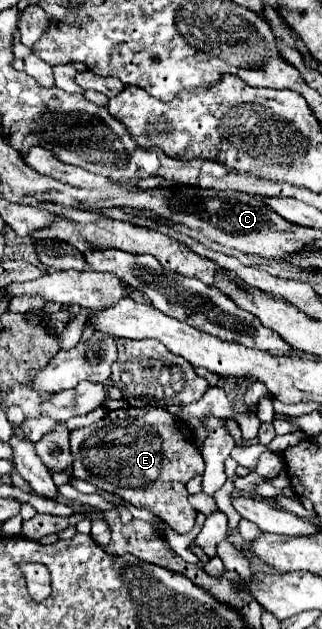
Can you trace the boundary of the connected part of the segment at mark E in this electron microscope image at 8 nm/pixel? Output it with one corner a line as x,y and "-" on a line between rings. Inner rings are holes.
165,407
115,409
97,423
71,431
73,477
103,491
117,493
135,507
151,511
177,533
187,533
195,523
197,511
187,501
185,485
203,473
203,457
193,447
191,431
187,429
187,443
181,439
181,431
181,423
-
181,445
187,447
183,449

